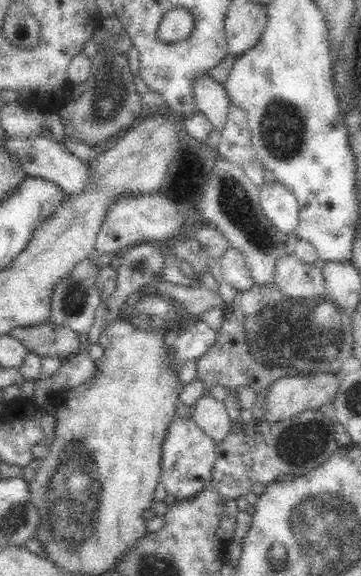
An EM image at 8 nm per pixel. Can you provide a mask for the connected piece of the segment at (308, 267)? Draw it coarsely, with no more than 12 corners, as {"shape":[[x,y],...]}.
{"shape":[[278,258],[274,284],[290,298],[328,298],[324,272]]}

